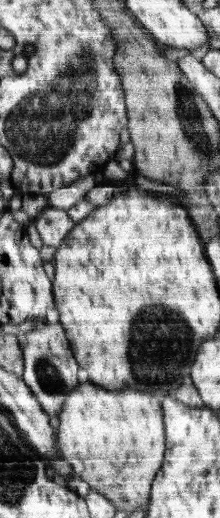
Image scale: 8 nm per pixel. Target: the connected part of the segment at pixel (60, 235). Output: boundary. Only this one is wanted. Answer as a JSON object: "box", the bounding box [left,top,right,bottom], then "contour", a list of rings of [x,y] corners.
{"box":[33,205,76,249],"contour":[[[47,205],[33,221],[44,245],[55,249],[62,247],[65,237],[76,226],[67,211],[50,205]]]}

